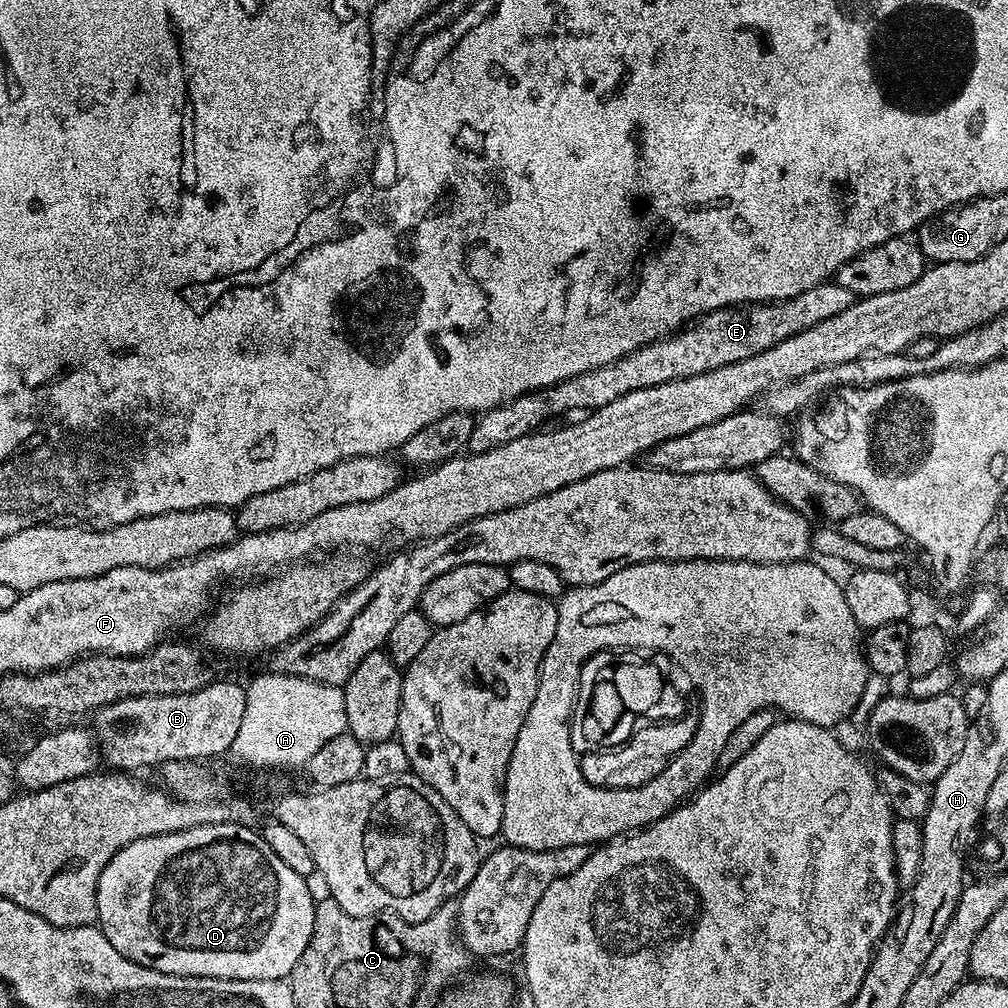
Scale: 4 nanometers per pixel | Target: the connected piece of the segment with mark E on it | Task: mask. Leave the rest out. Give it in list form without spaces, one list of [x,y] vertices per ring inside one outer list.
[[[825,282],[789,300],[705,312],[700,319],[692,321],[679,332],[643,344],[612,364],[591,368],[574,378],[566,378],[537,392],[527,392],[525,396],[513,400],[505,400],[504,403],[489,408],[487,412],[479,413],[478,419],[472,425],[472,433],[468,436],[467,451],[488,451],[512,439],[522,438],[523,435],[537,431],[543,425],[540,424],[543,420],[560,416],[563,412],[576,412],[579,408],[598,409],[630,391],[706,374],[739,360],[754,358],[754,354],[762,354],[762,350],[770,350],[770,346],[778,346],[778,342],[786,342],[786,338],[802,334],[802,330],[810,330],[810,326],[818,326],[818,322],[834,318],[834,314],[842,314],[842,310],[850,310],[853,303],[852,292],[846,290],[846,286]]]

